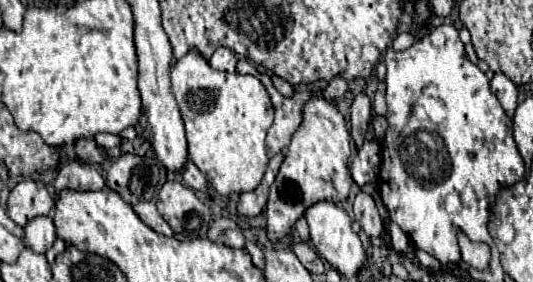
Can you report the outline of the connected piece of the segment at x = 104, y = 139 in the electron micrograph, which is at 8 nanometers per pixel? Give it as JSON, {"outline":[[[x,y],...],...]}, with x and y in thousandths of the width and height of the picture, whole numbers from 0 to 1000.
{"outline":[[[186,472],[186,479],[178,479],[178,500],[186,507],[186,514],[193,514],[193,521],[220,521],[220,514],[227,514],[231,507],[231,493],[227,493],[227,479],[208,479],[208,472]]]}

